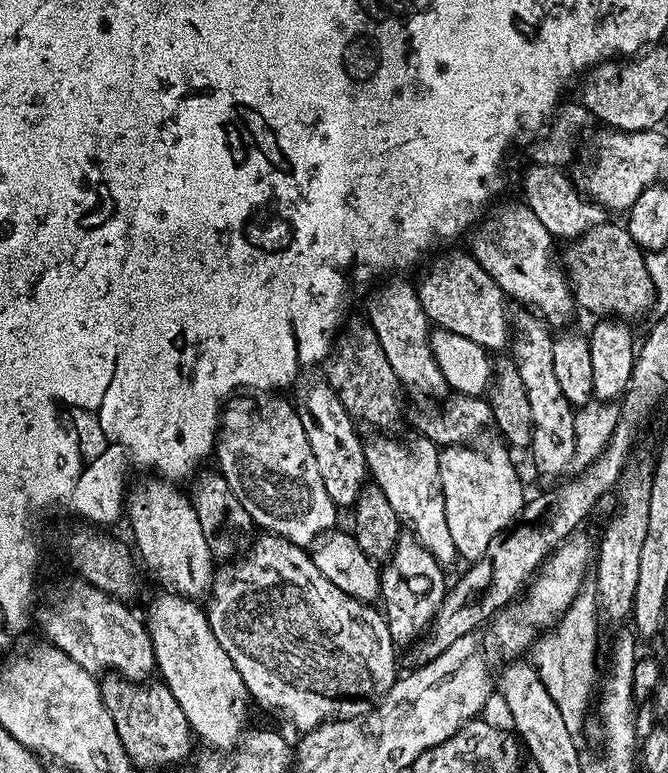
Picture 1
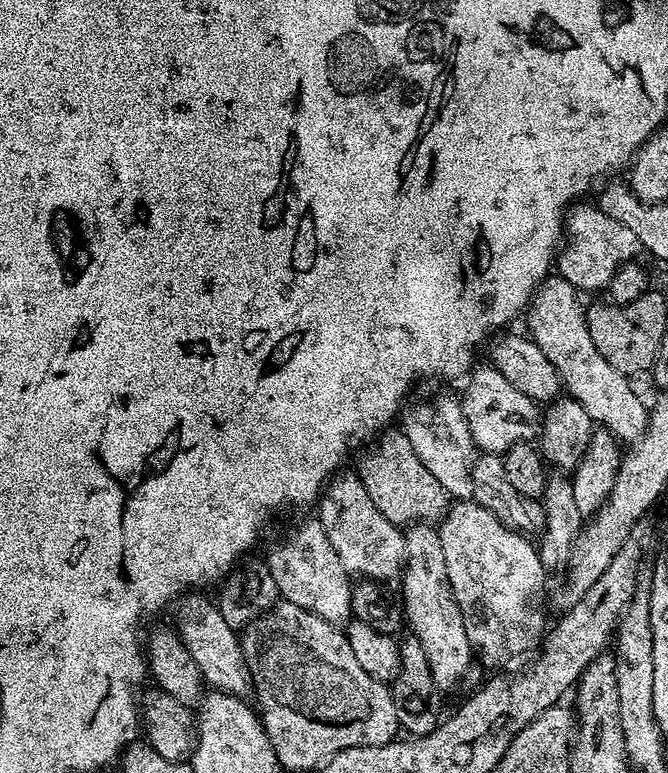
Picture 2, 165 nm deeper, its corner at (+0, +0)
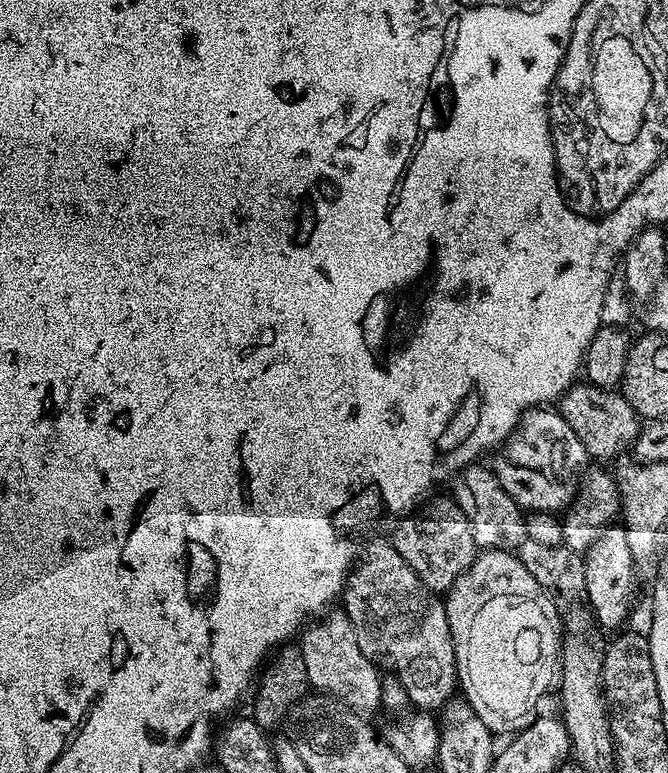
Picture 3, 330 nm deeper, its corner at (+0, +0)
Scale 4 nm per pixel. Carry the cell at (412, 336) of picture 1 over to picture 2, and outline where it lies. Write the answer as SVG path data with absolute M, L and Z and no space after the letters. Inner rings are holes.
M440 396L425 404L416 404L408 412L402 430L410 438L414 452L422 458L422 466L438 478L449 497L456 500L471 499L473 494L472 464L476 461L478 449L471 438L470 426L463 414L459 399L451 400Z

